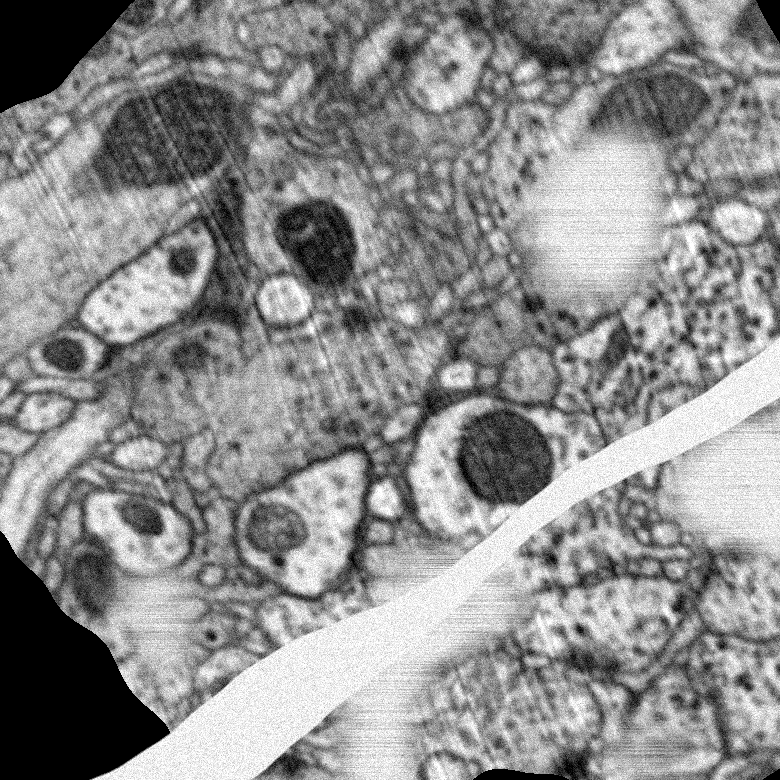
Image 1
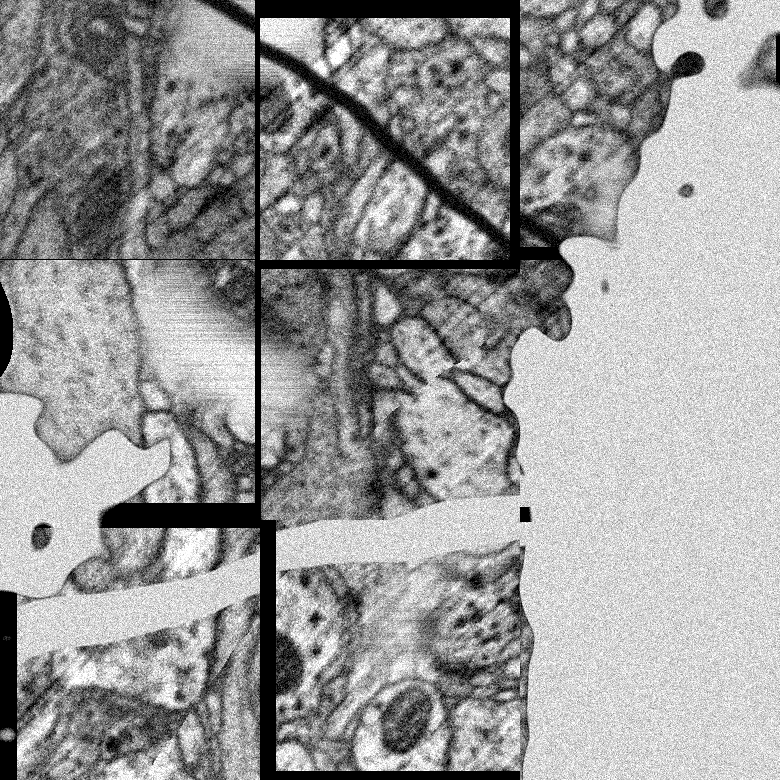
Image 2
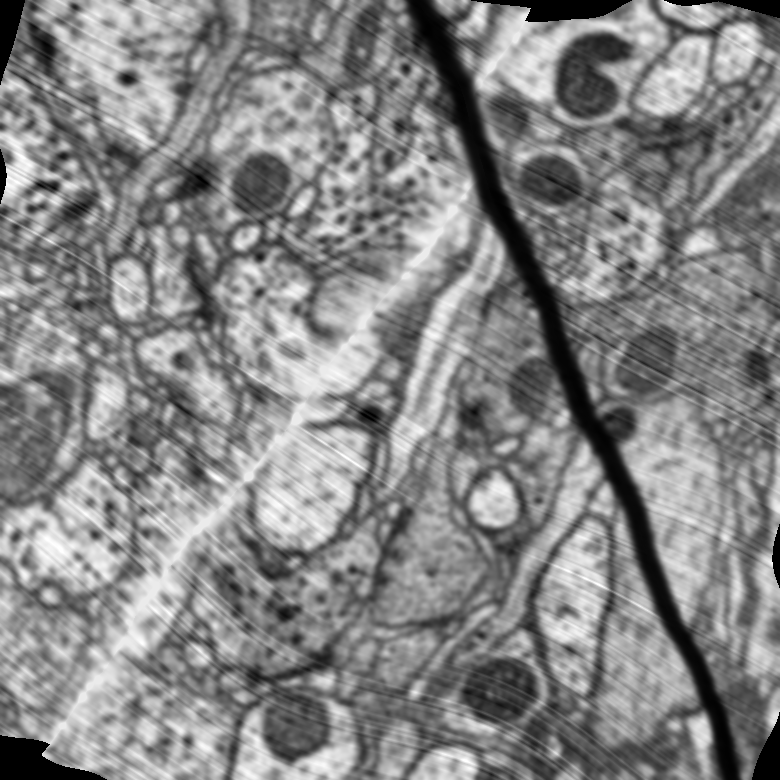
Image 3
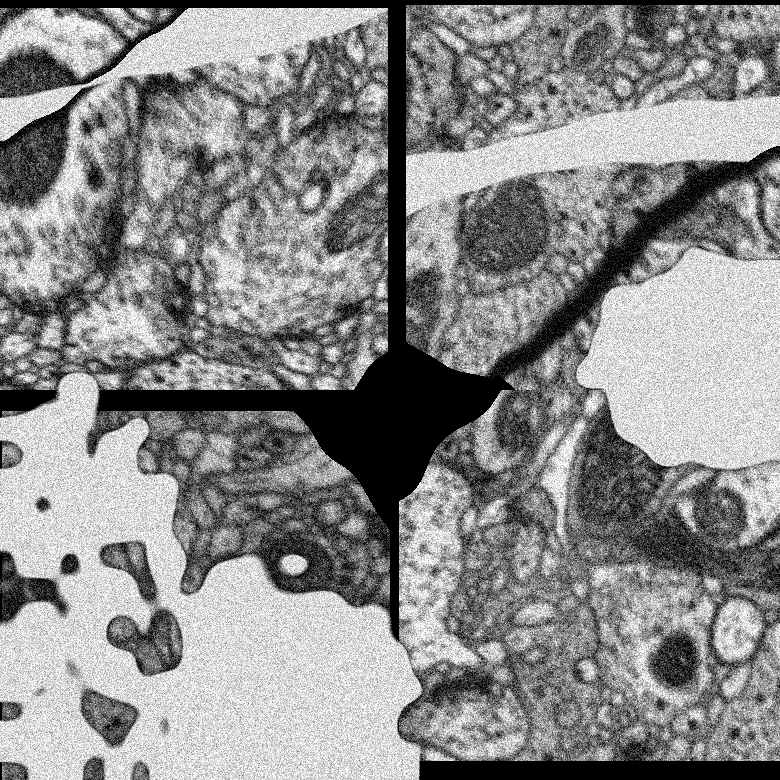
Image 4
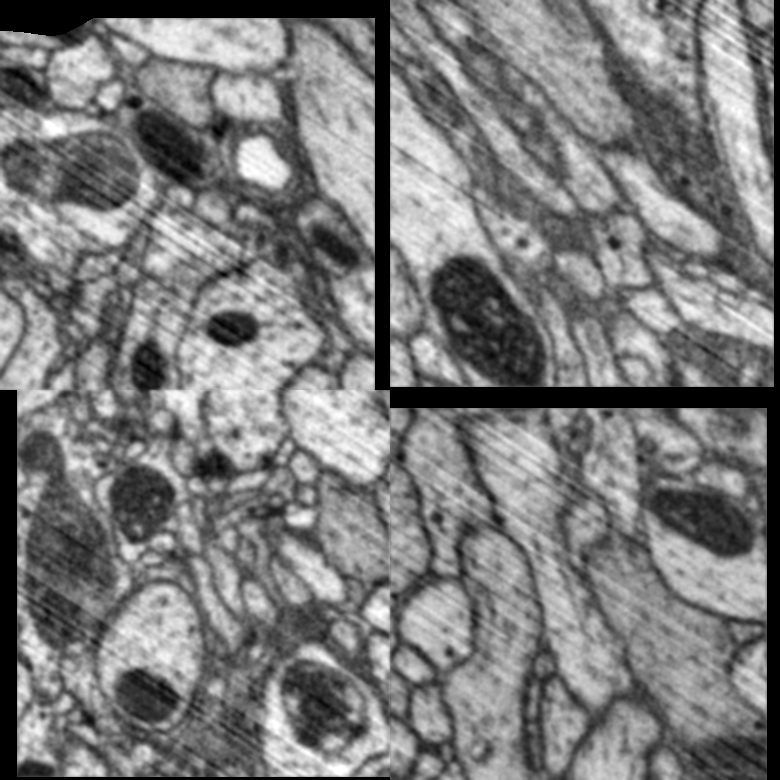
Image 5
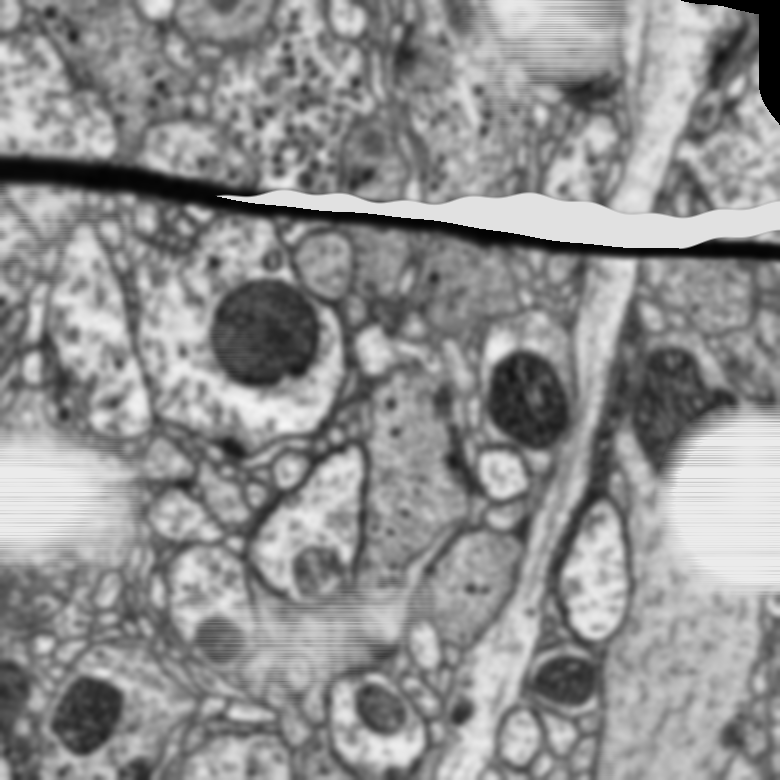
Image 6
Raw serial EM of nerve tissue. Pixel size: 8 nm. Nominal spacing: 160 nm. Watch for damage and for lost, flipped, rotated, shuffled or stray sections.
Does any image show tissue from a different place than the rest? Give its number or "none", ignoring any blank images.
5

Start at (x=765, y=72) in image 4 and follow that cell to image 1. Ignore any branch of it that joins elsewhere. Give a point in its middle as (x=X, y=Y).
(x=458, y=374)

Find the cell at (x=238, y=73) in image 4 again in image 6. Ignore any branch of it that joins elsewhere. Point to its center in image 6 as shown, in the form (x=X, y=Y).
(x=209, y=606)

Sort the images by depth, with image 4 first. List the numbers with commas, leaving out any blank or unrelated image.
4, 1, 6, 3, 2

